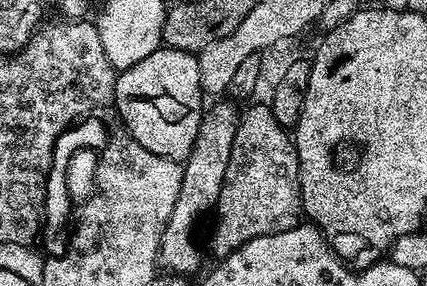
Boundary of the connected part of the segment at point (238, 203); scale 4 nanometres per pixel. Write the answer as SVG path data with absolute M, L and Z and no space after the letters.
M253 102L250 107L242 111L236 125L236 136L234 137L234 145L230 153L230 165L226 169L226 177L222 185L222 193L218 197L214 208L214 220L216 224L212 227L212 251L216 257L223 257L230 254L234 249L238 249L240 244L250 241L254 237L262 237L263 235L273 235L274 233L282 233L286 229L297 226L302 219L302 204L300 202L300 162L296 156L296 149L293 140L290 138L289 132L281 126L274 117L271 106Z

